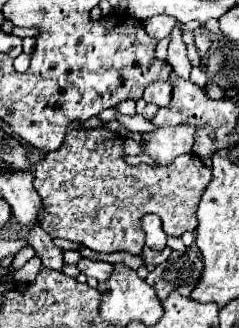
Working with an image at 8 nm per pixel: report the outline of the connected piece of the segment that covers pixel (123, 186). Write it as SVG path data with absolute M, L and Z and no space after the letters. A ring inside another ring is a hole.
M107 128L95 130L71 130L65 134L65 140L59 150L49 152L33 168L33 184L41 196L43 212L41 226L51 238L67 238L71 242L83 244L95 252L127 252L139 255L145 246L145 234L141 228L141 216L157 214L163 220L163 230L167 236L181 236L183 232L197 228L197 204L213 178L211 168L195 154L183 154L169 168L161 166L129 166L123 162L123 142L125 138Z

